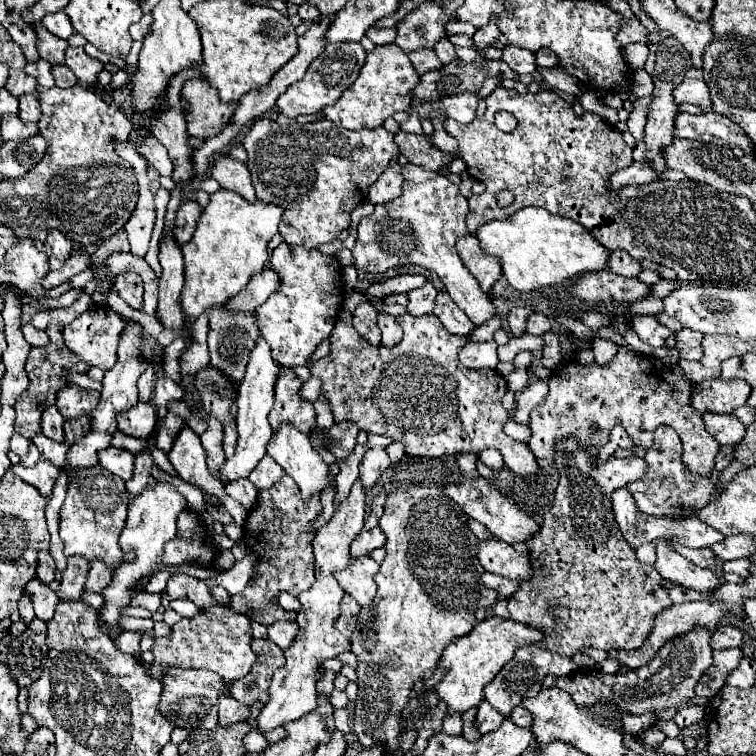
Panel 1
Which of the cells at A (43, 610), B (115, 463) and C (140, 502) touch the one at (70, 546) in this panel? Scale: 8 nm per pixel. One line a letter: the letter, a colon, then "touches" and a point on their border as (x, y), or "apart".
A: apart
B: touches (111, 472)
C: touches (119, 538)

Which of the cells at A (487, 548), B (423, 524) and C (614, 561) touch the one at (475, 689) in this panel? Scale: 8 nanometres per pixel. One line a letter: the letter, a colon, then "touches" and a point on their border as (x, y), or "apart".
A: apart
B: touches (444, 651)
C: touches (530, 626)

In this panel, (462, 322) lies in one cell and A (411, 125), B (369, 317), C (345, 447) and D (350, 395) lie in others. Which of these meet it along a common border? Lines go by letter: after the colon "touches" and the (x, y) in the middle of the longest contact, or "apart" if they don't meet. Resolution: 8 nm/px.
A: apart
B: apart
C: apart
D: touches (445, 328)

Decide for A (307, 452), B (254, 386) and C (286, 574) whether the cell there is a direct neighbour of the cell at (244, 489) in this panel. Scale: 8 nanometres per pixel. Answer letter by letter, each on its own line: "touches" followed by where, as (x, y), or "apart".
A: apart
B: touches (235, 480)
C: touches (256, 501)

